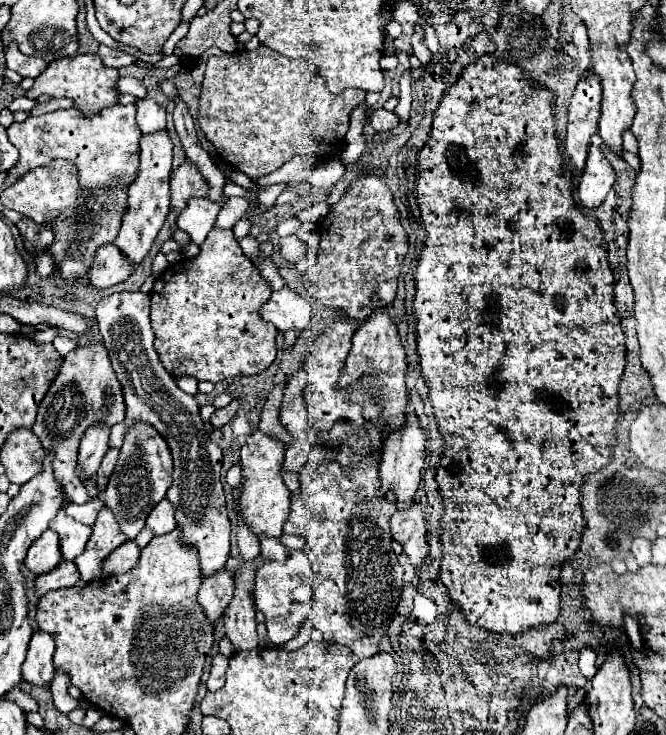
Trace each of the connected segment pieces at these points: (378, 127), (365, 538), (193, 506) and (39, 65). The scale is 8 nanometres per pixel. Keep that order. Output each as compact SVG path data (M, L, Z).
M372 110L370 112L370 124L376 132L388 132L392 128L398 126L398 116L394 112L388 112L388 110Z
M372 424L366 426L366 432L370 434L372 440L372 452L364 456L362 462L350 474L346 474L338 462L330 460L332 454L336 454L336 450L312 446L310 458L300 470L302 494L298 498L292 496L292 516L288 516L288 524L284 524L284 532L296 532L306 538L304 552L314 572L312 588L316 592L312 602L312 614L308 616L308 620L314 624L314 628L318 628L324 634L324 640L328 644L336 642L348 646L358 660L378 654L378 640L386 634L392 622L404 586L402 584L404 572L398 564L396 554L390 550L392 538L388 522L392 518L392 504L384 504L380 488L376 488L376 472L382 460L378 450L380 434L376 432L376 428L372 428Z
M120 292L112 294L108 298L102 298L96 306L96 322L98 328L104 336L104 346L110 354L110 362L120 378L120 384L124 388L124 402L126 402L126 420L120 422L110 430L110 448L120 448L122 446L122 436L124 432L136 422L144 420L152 424L170 444L172 458L174 458L174 482L168 488L166 498L172 502L176 514L176 524L180 528L180 544L194 546L198 550L198 562L200 562L200 574L202 578L212 576L214 572L220 572L226 568L226 560L230 554L230 520L226 512L226 500L224 500L224 490L220 482L220 460L222 460L222 450L220 446L212 444L208 438L208 432L204 428L204 420L200 418L200 406L192 394L182 392L176 384L174 378L168 376L164 370L158 352L154 350L154 332L150 326L150 296L142 292Z
M10 42L8 46L4 46L4 56L6 56L6 66L14 72L18 72L20 76L28 76L28 78L36 78L44 72L44 68L48 66L44 60L38 58L30 58L26 54L22 54L16 46L16 42Z

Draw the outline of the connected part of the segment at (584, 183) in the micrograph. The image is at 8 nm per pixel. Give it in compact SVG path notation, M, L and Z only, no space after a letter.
M592 146L578 186L578 200L582 202L582 206L598 208L608 196L614 180L616 180L614 168L604 158L602 150L598 146Z

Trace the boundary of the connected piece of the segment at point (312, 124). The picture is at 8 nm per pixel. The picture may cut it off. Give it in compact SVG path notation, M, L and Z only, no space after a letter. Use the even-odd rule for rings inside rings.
M260 44L252 52L236 50L232 54L208 58L200 94L198 126L228 166L244 172L252 182L256 182L258 178L272 174L298 154L316 160L322 156L324 160L338 156L346 146L344 138L350 128L350 114L364 100L364 96L366 92L354 88L342 92L340 96L332 96L332 92L328 92L326 88L324 78L318 74L318 68L310 60L286 58Z

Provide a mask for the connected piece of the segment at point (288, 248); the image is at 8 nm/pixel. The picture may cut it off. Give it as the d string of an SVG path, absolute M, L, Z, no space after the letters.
M294 234L280 238L280 248L282 248L282 256L288 264L298 264L306 256L306 244Z

